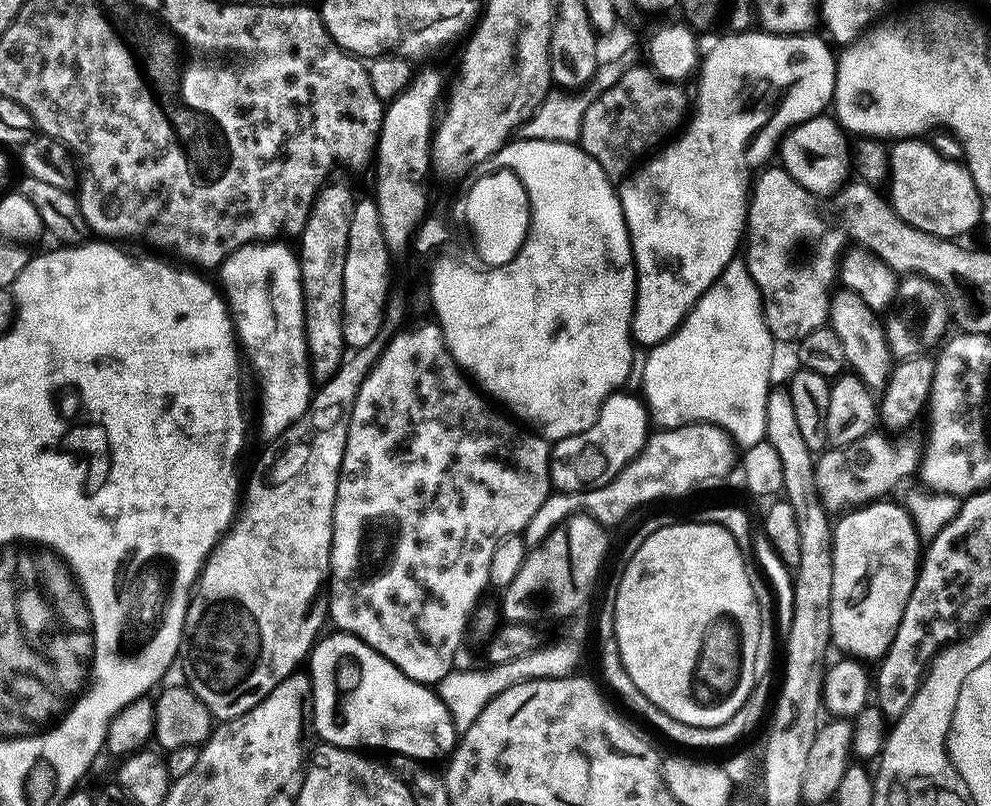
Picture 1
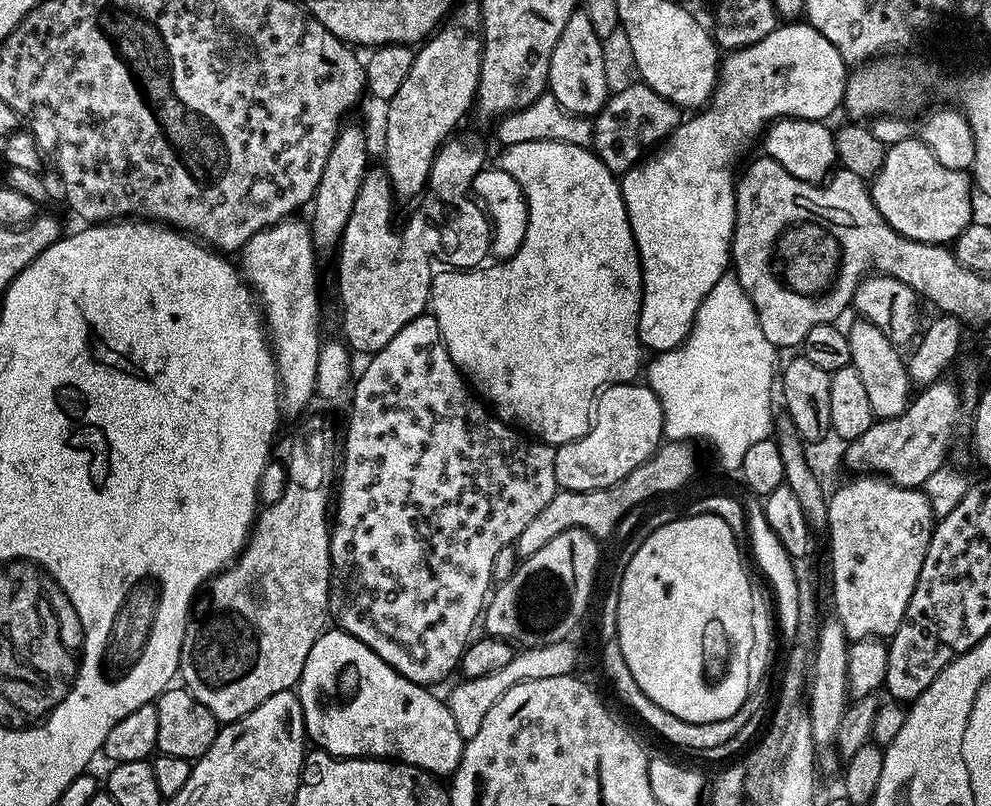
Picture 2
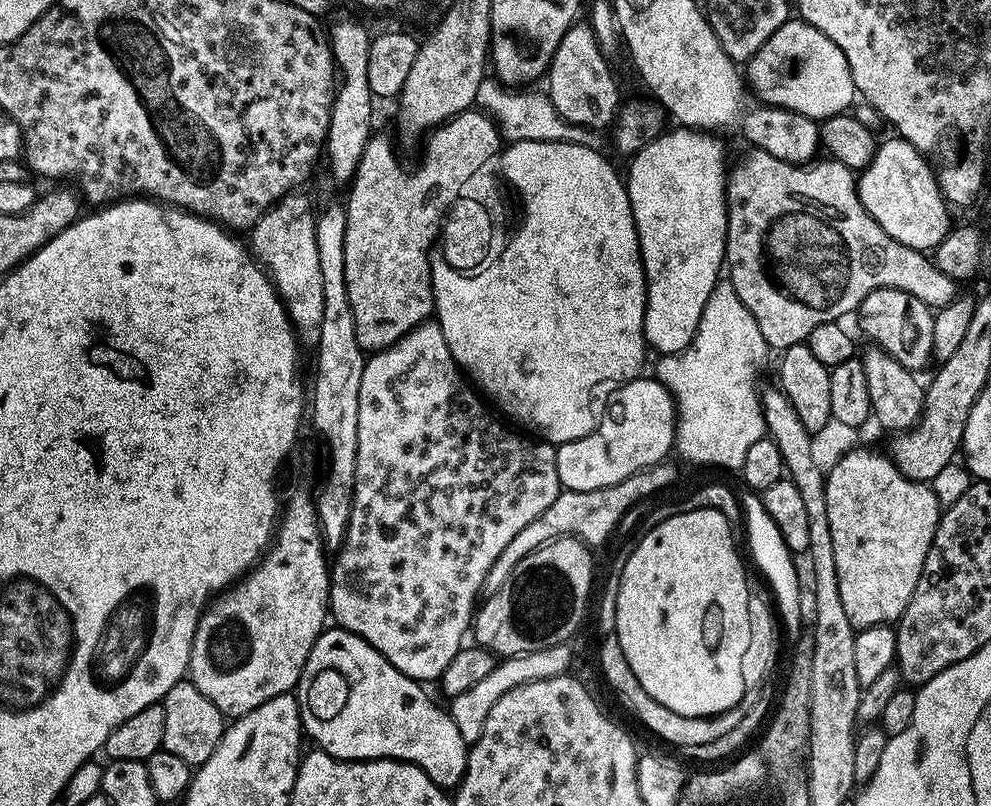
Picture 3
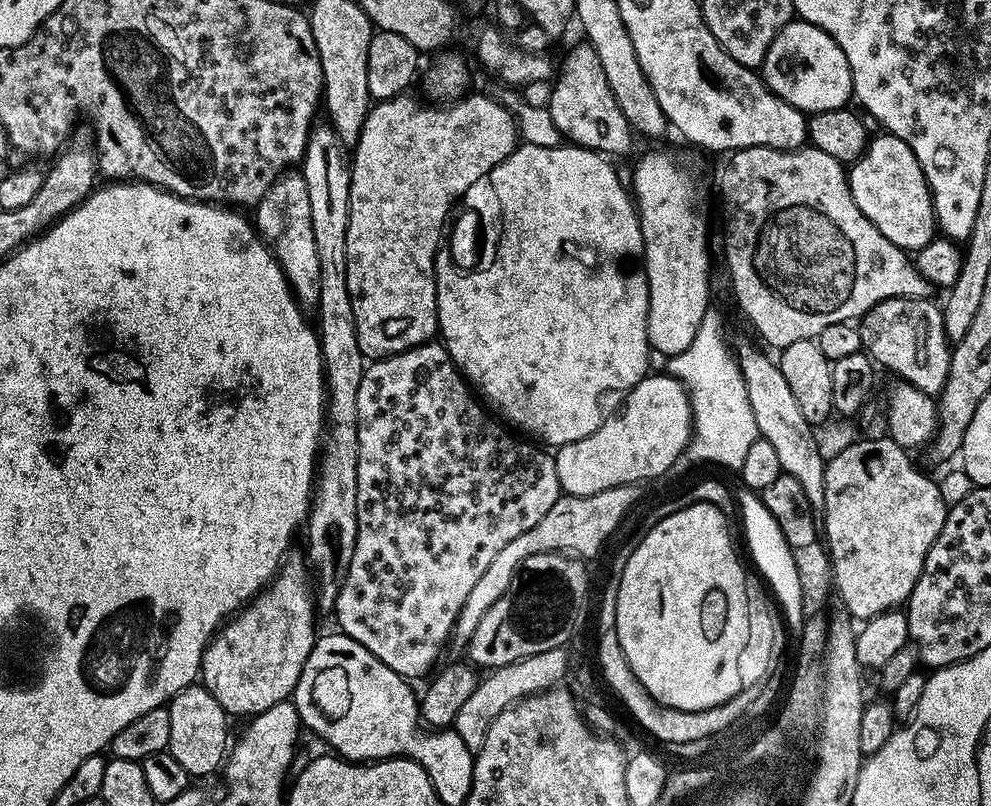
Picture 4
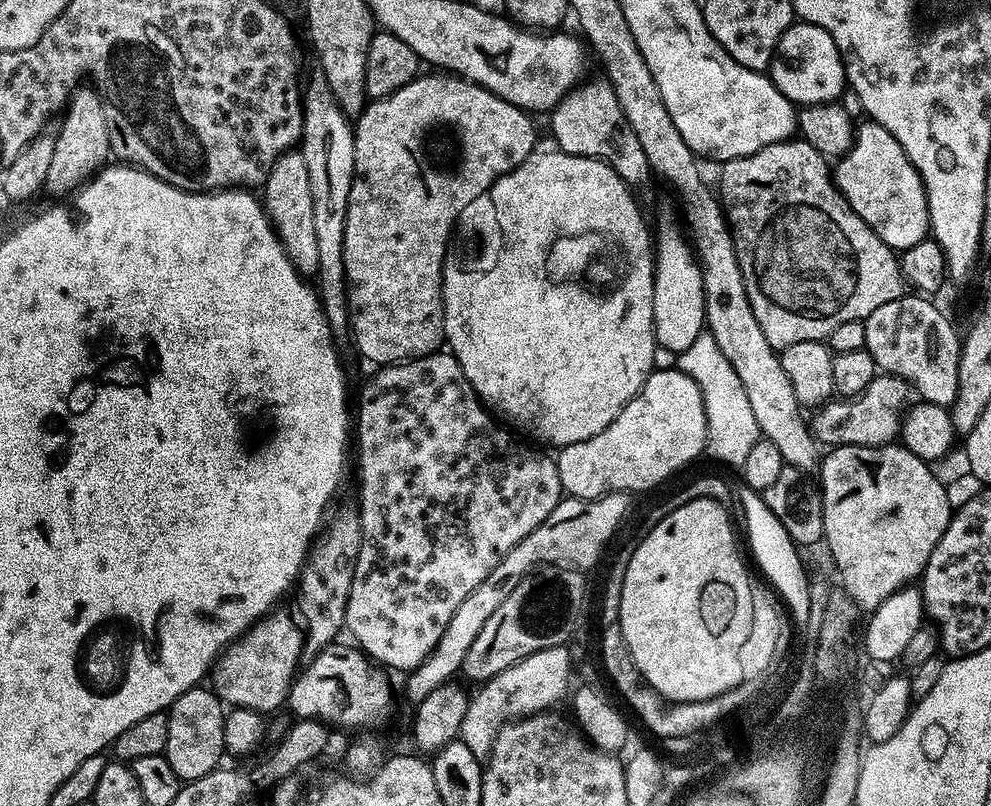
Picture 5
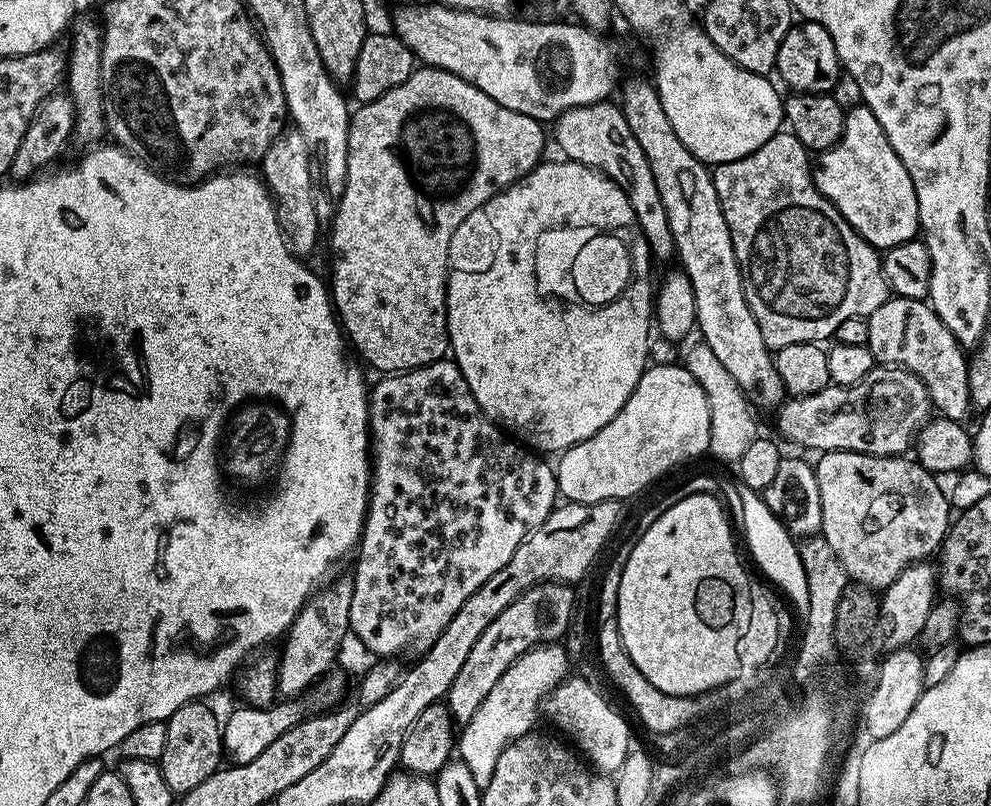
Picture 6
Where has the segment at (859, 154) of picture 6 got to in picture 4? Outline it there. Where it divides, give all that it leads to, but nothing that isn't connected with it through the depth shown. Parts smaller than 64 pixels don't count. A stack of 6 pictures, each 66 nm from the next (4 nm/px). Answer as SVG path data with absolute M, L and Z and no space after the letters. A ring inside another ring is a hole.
M873 135L869 139L862 155L847 169L848 189L858 210L862 210L862 214L887 240L905 250L919 250L934 239L934 233L937 231L936 215L932 209L932 191L922 174L922 166L918 166L918 158L914 158L914 150L910 150L910 146L902 142L902 138L879 135Z

